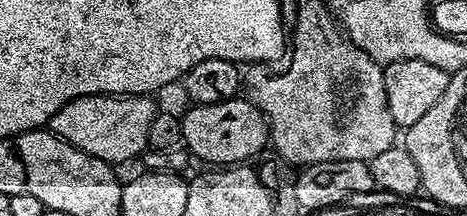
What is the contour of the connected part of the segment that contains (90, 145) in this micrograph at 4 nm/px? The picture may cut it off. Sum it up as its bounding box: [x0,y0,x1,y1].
[47,94,158,164]

